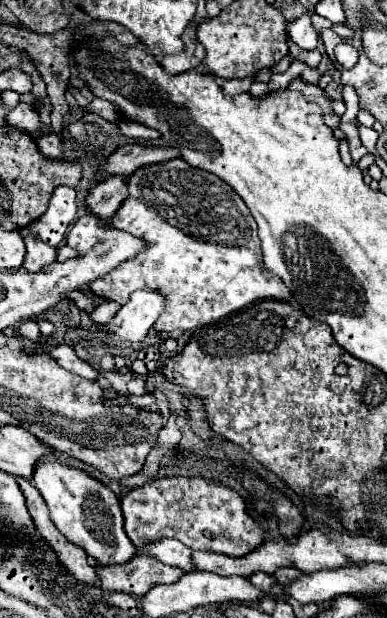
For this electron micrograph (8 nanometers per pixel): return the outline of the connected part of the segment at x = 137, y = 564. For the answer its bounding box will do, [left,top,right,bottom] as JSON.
[96,554,184,596]

